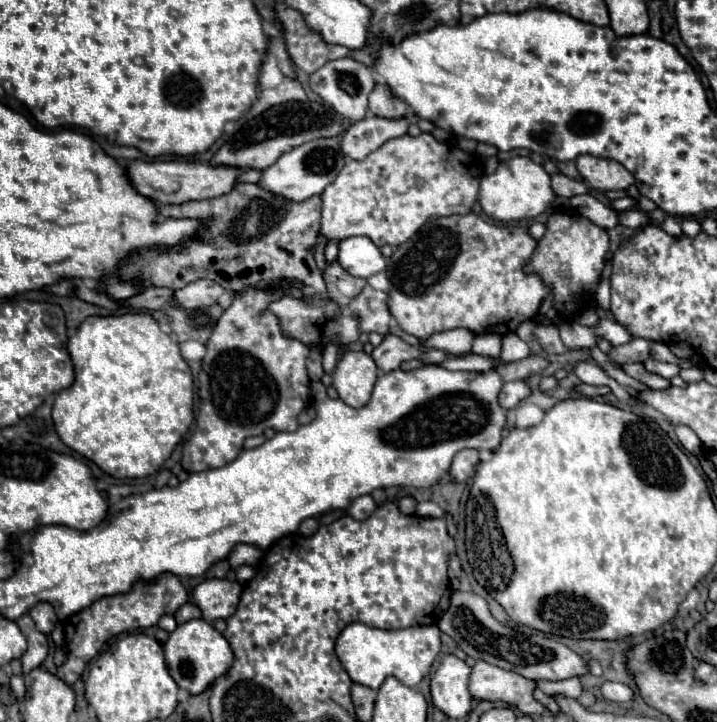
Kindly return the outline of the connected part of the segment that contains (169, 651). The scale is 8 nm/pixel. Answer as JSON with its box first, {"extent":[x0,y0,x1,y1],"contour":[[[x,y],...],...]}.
{"extent":[163,619,233,695],"contour":[[[191,619],[179,625],[169,635],[163,649],[165,649],[165,663],[169,669],[169,675],[173,677],[179,689],[185,689],[191,695],[203,693],[211,685],[211,681],[221,677],[233,663],[233,651],[225,641],[225,637],[203,619]]]}

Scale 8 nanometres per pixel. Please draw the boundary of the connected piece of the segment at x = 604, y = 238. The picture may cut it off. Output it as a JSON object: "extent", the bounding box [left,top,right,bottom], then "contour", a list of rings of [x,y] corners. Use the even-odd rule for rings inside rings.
{"extent":[523,213,609,323],"contour":[[[551,213],[545,223],[545,235],[537,241],[533,257],[523,265],[527,275],[539,275],[553,293],[553,307],[561,319],[571,323],[591,303],[609,257],[609,235],[603,227],[595,225],[577,213]]]}

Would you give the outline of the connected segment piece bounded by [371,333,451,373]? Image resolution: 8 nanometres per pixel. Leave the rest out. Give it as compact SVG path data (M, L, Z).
M387 333L383 343L379 347L373 349L371 353L373 361L377 363L377 367L381 371L393 371L399 369L401 363L411 361L411 359L419 359L423 363L443 363L445 359L451 357L451 353L441 351L441 349L427 349L427 347L413 347L409 343L405 343L401 337Z

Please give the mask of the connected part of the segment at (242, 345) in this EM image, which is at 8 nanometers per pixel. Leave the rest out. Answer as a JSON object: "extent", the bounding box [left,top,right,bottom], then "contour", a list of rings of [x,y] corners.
{"extent":[183,289,311,473],"contour":[[[247,289],[239,293],[231,307],[219,317],[211,339],[207,341],[207,355],[199,373],[199,413],[195,431],[183,445],[183,469],[195,473],[227,465],[243,449],[247,437],[261,435],[269,427],[275,431],[295,431],[297,415],[311,404],[310,378],[305,365],[309,347],[281,333],[277,317],[267,311],[267,305],[273,299],[279,299],[275,291]]]}

